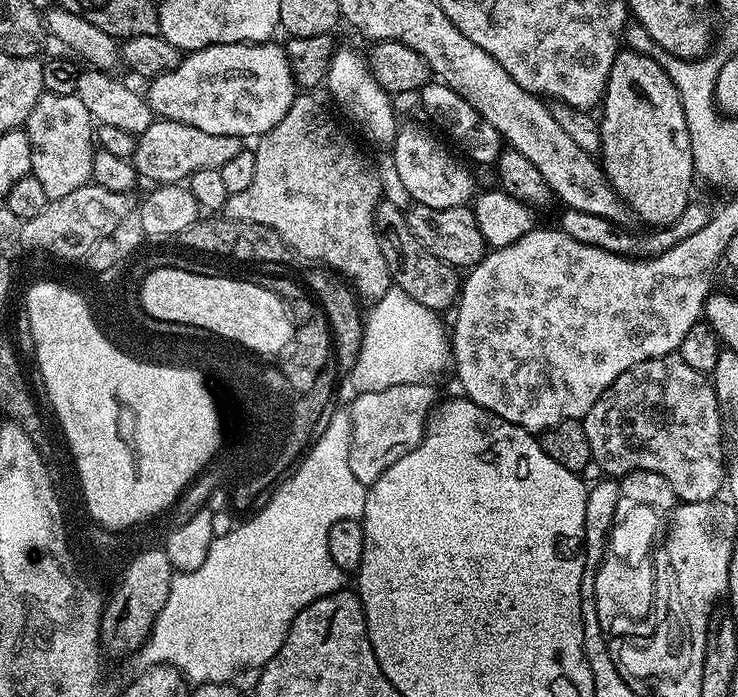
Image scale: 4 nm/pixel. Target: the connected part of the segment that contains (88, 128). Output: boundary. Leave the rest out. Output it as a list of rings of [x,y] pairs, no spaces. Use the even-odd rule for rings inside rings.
[[[44,91],[34,102],[26,125],[30,138],[30,162],[32,175],[38,178],[46,198],[57,200],[73,190],[78,190],[92,179],[94,162],[94,121],[82,98],[70,94],[54,94]]]

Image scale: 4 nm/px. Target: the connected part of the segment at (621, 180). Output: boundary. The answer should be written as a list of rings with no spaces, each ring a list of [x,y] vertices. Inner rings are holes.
[[[621,50],[617,52],[614,58],[614,66],[608,75],[608,87],[604,90],[604,98],[602,101],[602,109],[604,113],[599,113],[600,121],[600,151],[602,155],[602,167],[604,169],[604,177],[612,184],[612,189],[617,192],[620,199],[628,208],[629,213],[633,217],[636,216],[646,223],[652,224],[653,229],[663,230],[670,224],[676,224],[678,218],[681,217],[688,202],[693,199],[692,180],[696,176],[696,167],[694,167],[694,158],[692,157],[692,143],[690,142],[690,130],[686,127],[686,114],[682,110],[682,98],[678,98],[678,90],[674,86],[674,82],[668,77],[668,71],[665,70],[663,63],[659,59],[655,60],[655,55],[646,52],[633,52],[631,50]]]

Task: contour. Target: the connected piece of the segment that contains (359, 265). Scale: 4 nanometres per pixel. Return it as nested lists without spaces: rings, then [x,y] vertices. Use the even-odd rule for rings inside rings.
[[[297,95],[296,100],[290,106],[290,110],[286,110],[286,118],[282,118],[282,122],[278,122],[278,126],[274,126],[265,136],[261,136],[255,141],[254,151],[256,161],[254,162],[254,179],[250,182],[250,186],[246,186],[246,190],[229,196],[223,215],[229,220],[241,220],[244,223],[262,223],[268,227],[272,227],[290,247],[298,250],[298,254],[305,261],[317,260],[320,263],[317,265],[327,266],[333,273],[343,277],[351,285],[361,301],[375,302],[382,298],[382,294],[386,294],[388,288],[393,287],[392,275],[386,266],[386,258],[382,258],[382,246],[378,246],[378,234],[376,233],[376,207],[382,199],[380,180],[376,177],[375,170],[368,165],[367,158],[356,149],[355,142],[320,109],[319,102],[312,96],[315,95]]]

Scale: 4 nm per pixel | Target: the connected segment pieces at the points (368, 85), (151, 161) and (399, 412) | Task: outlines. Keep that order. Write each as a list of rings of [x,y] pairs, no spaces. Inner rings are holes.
[[[337,47],[328,67],[327,88],[333,102],[364,131],[366,139],[384,146],[390,146],[396,141],[398,113],[394,107],[393,97],[376,80],[365,53],[363,56],[352,48]]]
[[[153,119],[147,130],[136,136],[136,148],[132,152],[132,163],[137,173],[153,185],[178,184],[187,181],[192,173],[198,170],[220,169],[226,166],[242,151],[242,140],[230,134],[206,134],[206,130],[198,130],[198,126],[186,126],[182,122]]]
[[[403,384],[402,386],[390,386],[386,390],[374,390],[373,392],[357,392],[351,398],[352,405],[347,409],[352,423],[350,434],[350,469],[351,473],[365,485],[378,482],[387,468],[394,466],[398,458],[410,454],[414,446],[422,442],[425,432],[428,431],[428,417],[437,407],[435,387],[432,384]]]

